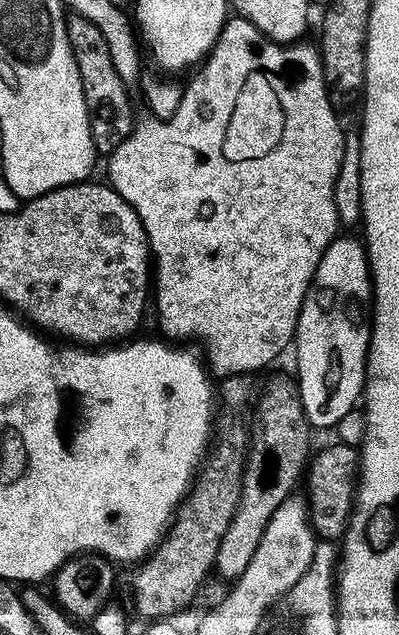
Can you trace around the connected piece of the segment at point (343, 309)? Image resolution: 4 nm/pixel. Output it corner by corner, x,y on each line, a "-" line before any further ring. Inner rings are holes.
337,235
326,247
322,259
312,276
308,294
298,315
294,350
296,349
296,373
294,380
300,388
302,407
313,430
335,430
336,425
350,410
357,408
361,400
368,372
368,340
372,337
370,314
374,308
372,295
372,266
368,263
368,250
359,236

